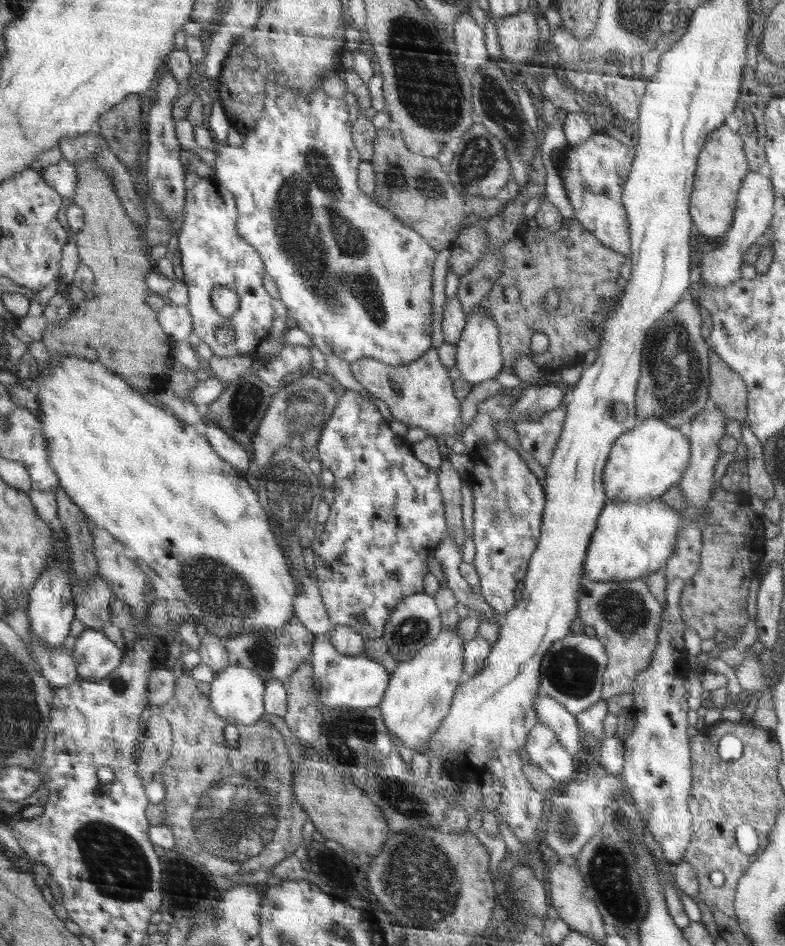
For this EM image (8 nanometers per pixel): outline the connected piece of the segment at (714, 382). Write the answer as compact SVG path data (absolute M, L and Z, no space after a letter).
M709 350L710 402L729 420L747 421L747 388L742 378L718 354Z

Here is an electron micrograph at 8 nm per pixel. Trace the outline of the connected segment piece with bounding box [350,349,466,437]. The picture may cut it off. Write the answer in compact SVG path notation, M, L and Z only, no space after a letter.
M436 349L428 350L423 357L407 365L390 366L374 358L361 358L351 363L354 378L375 398L386 403L391 415L408 428L423 428L428 436L448 437L466 427L460 419L460 396L456 394L455 381L438 359Z

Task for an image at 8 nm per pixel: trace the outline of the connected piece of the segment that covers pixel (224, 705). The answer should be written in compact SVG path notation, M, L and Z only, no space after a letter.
M228 666L218 672L210 686L211 705L220 718L227 719L228 724L234 724L241 729L249 729L250 725L258 724L264 714L262 696L264 696L264 682L254 674L254 671L242 666Z

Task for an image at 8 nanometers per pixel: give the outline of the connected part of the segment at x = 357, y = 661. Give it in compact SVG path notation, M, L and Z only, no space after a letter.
M327 633L315 635L310 656L318 696L328 709L372 709L383 703L388 686L388 672L382 664L362 653L356 656L340 654Z

